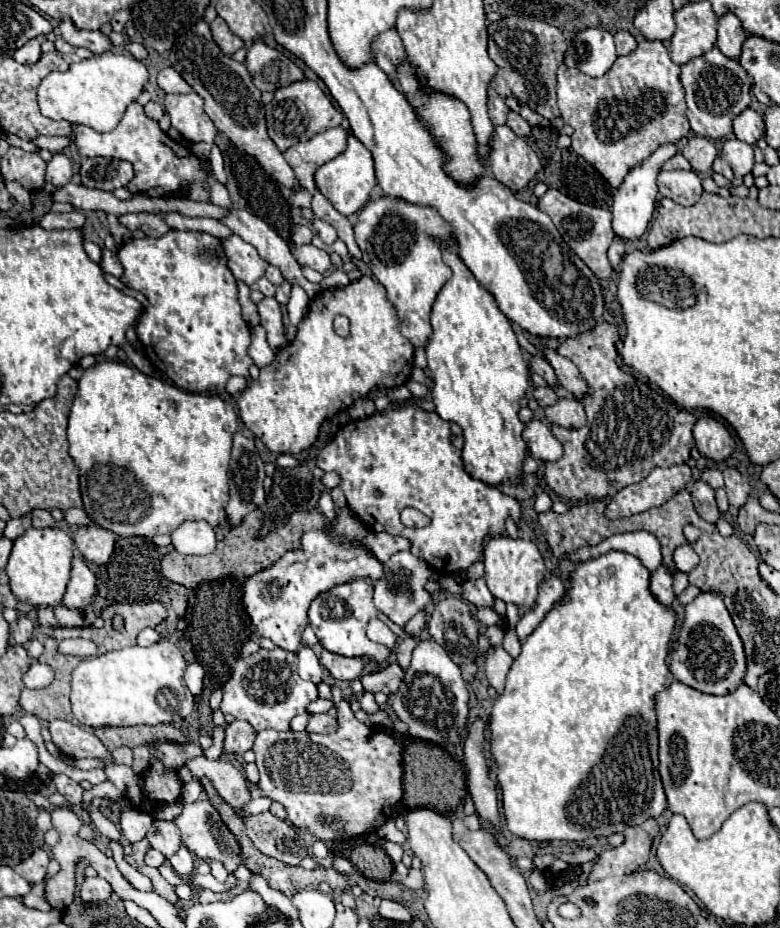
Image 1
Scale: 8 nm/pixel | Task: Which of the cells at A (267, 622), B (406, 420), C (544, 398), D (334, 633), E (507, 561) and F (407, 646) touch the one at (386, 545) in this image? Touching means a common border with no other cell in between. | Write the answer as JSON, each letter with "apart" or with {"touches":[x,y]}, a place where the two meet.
{"A":{"touches":[367,549]},"B":{"touches":[393,535]},"C":"apart","D":"apart","E":"apart","F":"apart"}

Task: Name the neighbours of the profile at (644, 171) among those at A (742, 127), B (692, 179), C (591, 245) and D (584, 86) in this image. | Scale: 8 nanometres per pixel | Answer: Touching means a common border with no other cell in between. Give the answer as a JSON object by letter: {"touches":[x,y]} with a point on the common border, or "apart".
{"A":"apart","B":{"touches":[657,184]},"C":{"touches":[611,223]},"D":{"touches":[642,161]}}

